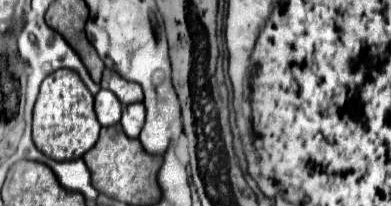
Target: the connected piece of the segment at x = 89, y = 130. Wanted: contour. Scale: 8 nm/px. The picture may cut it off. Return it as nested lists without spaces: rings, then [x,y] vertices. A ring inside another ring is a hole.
[[[60,69],[48,75],[40,87],[40,95],[34,105],[34,145],[56,161],[80,159],[88,149],[94,147],[100,133],[100,123],[94,113],[94,97],[76,71]]]

